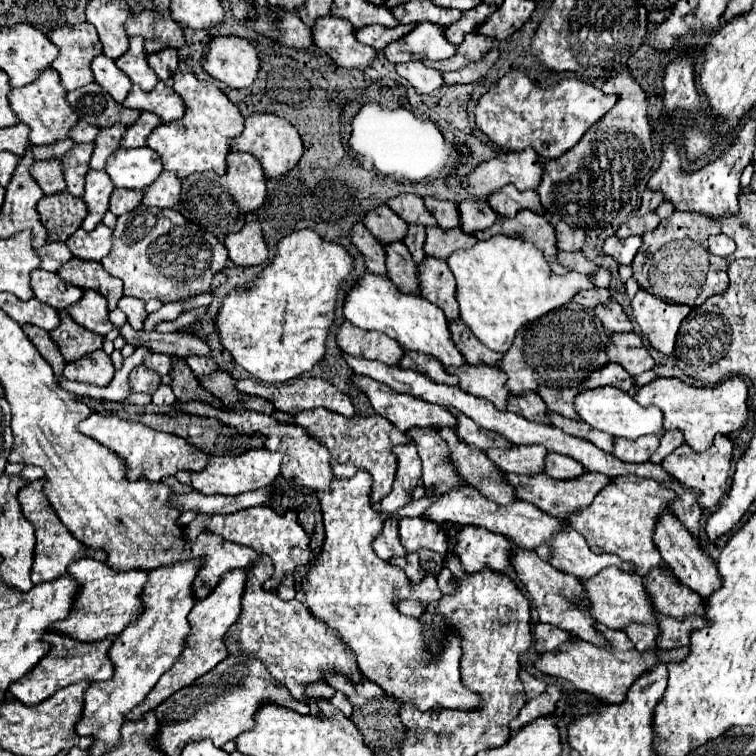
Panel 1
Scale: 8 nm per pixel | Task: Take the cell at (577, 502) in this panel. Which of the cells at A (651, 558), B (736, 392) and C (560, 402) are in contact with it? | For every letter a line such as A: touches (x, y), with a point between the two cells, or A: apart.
A: touches (592, 500)
B: apart
C: apart

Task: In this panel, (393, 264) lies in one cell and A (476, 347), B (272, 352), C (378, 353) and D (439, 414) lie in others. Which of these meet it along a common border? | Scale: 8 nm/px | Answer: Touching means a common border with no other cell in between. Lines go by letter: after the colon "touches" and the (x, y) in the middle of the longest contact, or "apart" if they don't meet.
A: apart
B: apart
C: apart
D: apart

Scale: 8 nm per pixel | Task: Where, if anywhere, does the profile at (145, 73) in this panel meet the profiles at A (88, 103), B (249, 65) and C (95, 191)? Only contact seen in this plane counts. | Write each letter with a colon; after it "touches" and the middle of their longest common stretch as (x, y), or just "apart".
A: apart
B: apart
C: apart

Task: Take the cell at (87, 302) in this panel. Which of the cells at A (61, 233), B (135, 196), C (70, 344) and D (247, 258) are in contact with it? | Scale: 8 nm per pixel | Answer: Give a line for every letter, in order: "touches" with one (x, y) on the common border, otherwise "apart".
A: apart
B: apart
C: touches (82, 325)
D: apart

